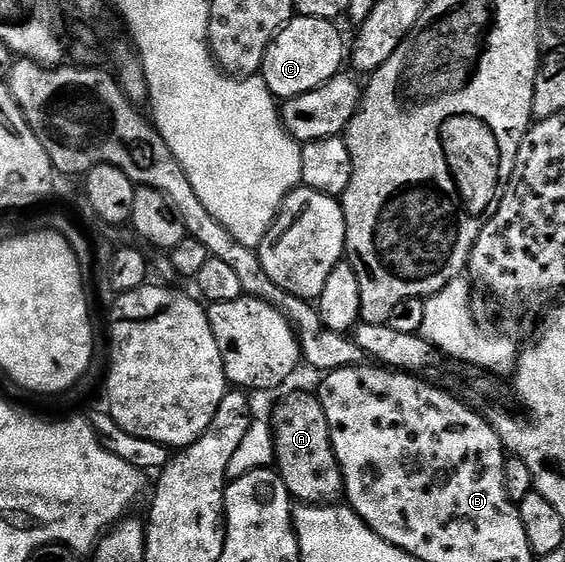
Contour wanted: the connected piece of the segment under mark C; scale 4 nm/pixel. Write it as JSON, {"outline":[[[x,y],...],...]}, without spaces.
{"outline":[[[306,17],[292,18],[271,40],[267,46],[267,52],[263,58],[263,70],[261,78],[265,86],[275,96],[276,100],[292,99],[301,93],[309,93],[321,85],[328,83],[334,75],[340,74],[342,65],[345,63],[345,39],[339,36],[336,24],[330,19],[309,19]]]}

